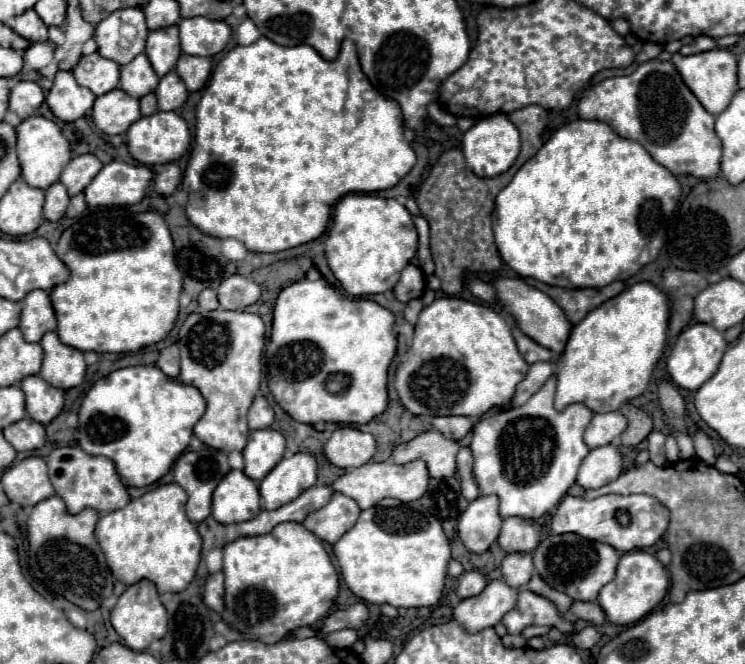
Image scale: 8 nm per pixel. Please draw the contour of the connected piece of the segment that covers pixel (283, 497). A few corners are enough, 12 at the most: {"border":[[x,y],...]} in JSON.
{"border":[[309,453],[277,463],[259,483],[263,509],[279,509],[315,485]]}

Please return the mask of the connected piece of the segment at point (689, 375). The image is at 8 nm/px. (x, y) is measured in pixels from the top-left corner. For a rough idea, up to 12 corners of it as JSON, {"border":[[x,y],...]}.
{"border":[[693,323],[677,337],[667,373],[697,391],[715,375],[727,341]]}

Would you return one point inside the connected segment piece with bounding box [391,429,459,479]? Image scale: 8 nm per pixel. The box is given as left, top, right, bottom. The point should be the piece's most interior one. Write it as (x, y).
(439, 453)

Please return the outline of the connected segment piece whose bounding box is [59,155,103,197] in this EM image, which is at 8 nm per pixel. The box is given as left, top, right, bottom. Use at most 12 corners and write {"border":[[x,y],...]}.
{"border":[[95,155],[69,161],[59,181],[75,197],[103,165]]}

